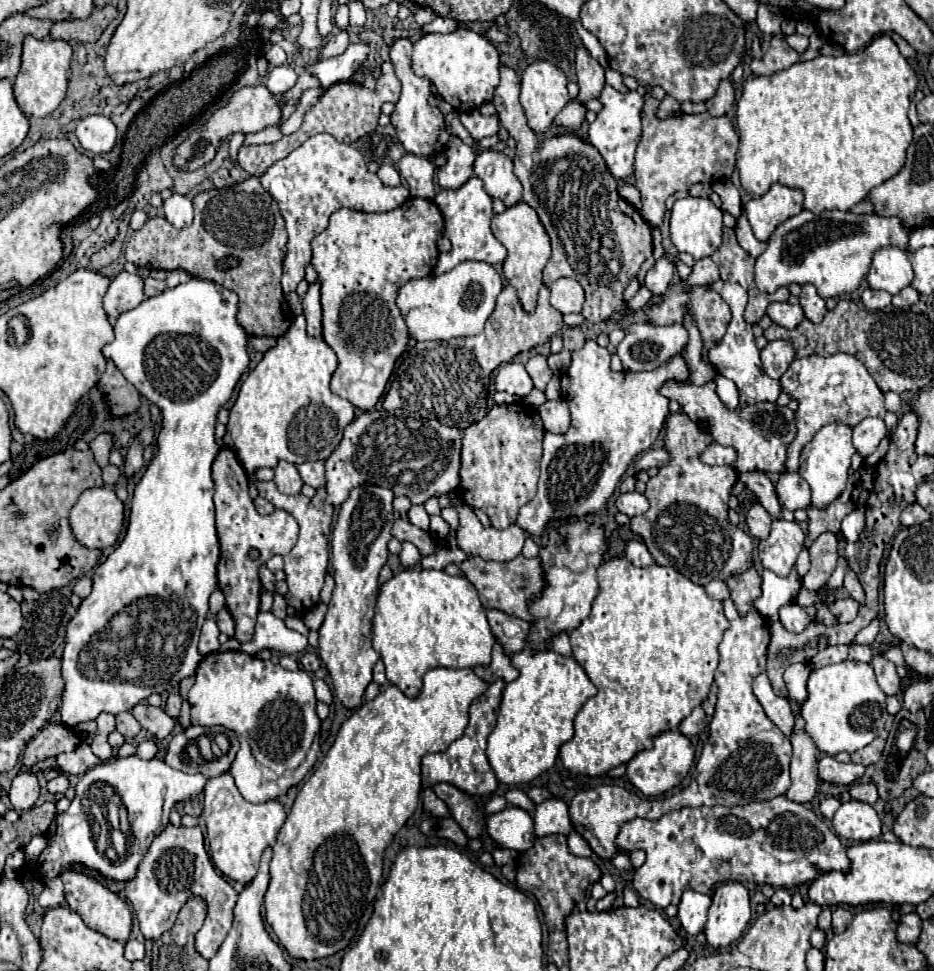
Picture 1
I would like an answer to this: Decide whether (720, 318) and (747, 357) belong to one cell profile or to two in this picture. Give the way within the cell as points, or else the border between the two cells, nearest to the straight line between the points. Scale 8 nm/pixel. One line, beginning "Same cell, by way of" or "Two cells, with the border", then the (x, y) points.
Two cells, with the border (711, 365), (711, 362), (708, 360), (708, 352), (724, 337), (731, 322), (730, 307), (712, 285)

